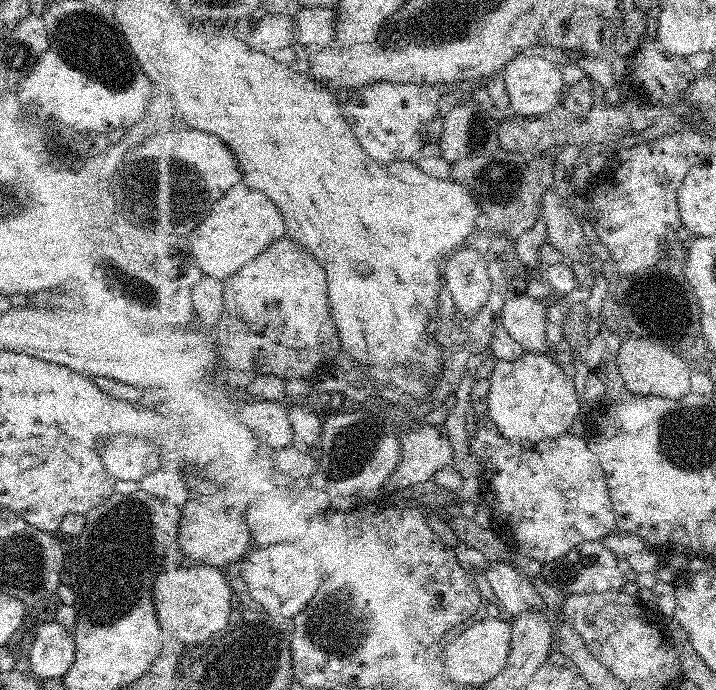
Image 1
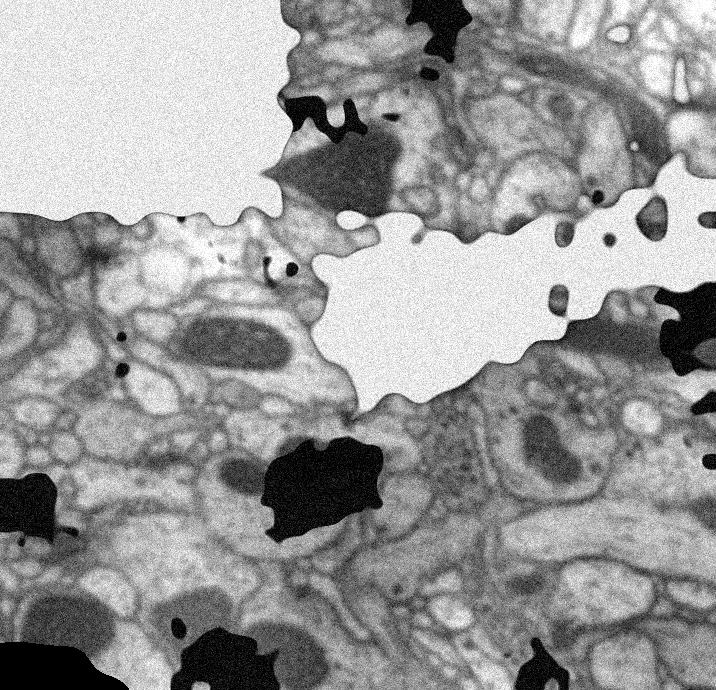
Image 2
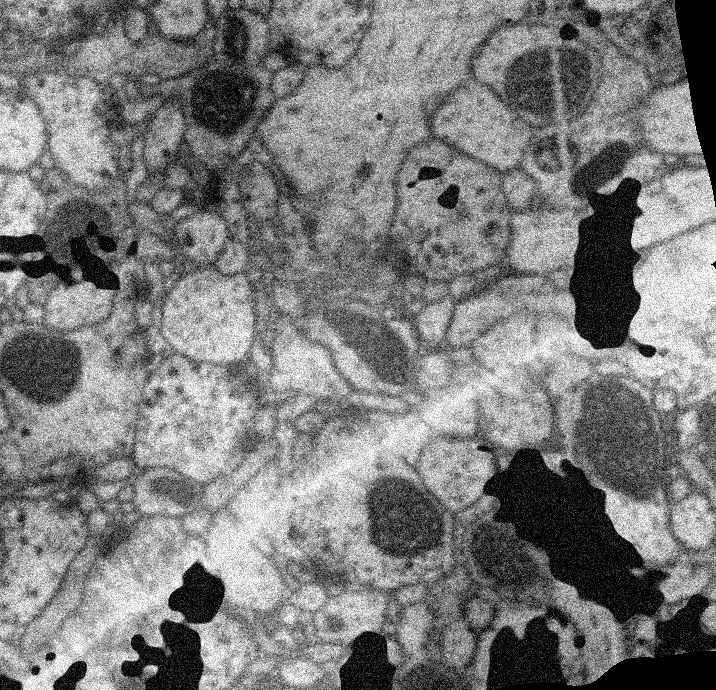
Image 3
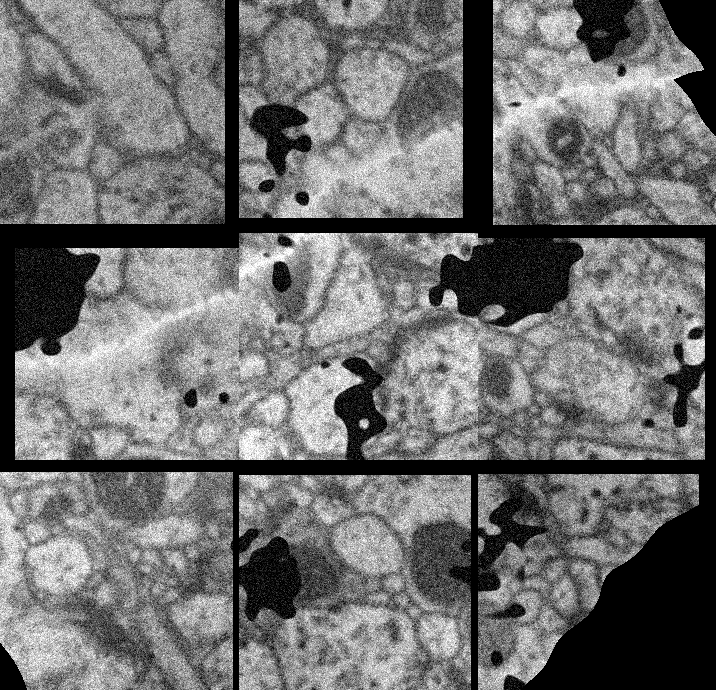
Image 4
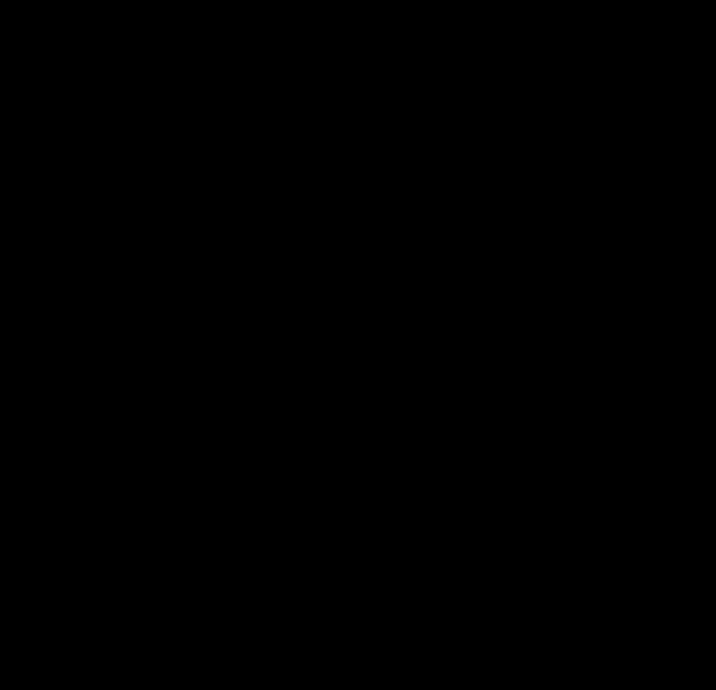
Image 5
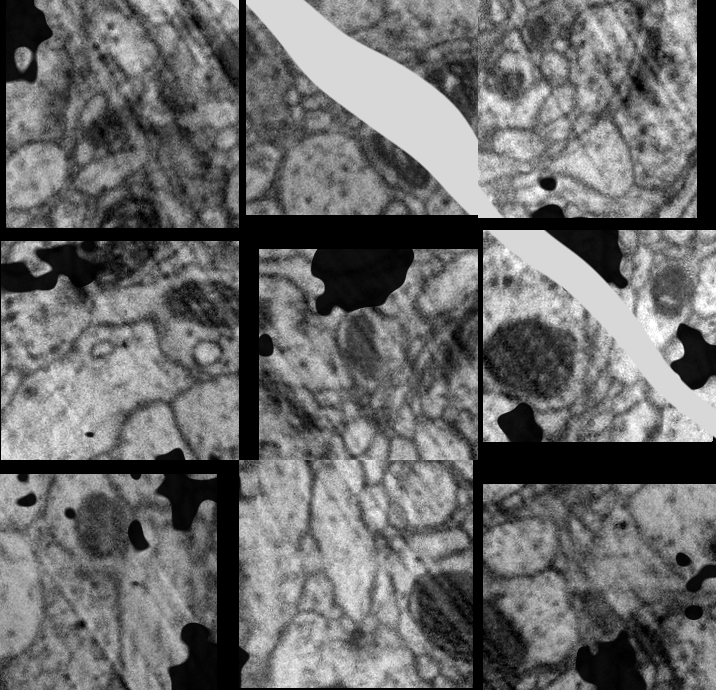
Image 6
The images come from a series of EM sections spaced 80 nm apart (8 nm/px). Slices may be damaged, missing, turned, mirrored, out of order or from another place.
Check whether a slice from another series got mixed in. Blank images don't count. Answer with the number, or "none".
2

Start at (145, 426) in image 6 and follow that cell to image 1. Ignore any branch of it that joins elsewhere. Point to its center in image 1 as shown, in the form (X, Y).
(246, 223)

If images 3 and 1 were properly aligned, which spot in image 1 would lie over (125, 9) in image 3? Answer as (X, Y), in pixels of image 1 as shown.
(588, 83)

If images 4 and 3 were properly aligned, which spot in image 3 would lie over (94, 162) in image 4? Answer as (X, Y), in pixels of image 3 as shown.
(516, 174)

